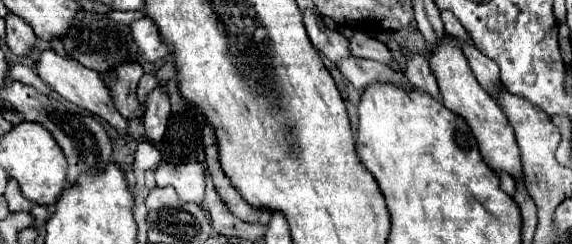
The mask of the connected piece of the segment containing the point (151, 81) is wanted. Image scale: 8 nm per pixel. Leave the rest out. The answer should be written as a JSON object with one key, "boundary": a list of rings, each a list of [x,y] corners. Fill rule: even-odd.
{"boundary":[[[155,73],[143,75],[141,81],[139,81],[139,85],[137,85],[137,101],[139,101],[141,105],[145,105],[147,95],[149,95],[155,87],[157,87],[157,77],[155,77]]]}

